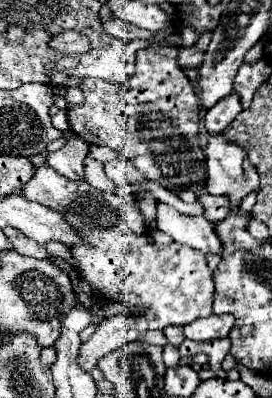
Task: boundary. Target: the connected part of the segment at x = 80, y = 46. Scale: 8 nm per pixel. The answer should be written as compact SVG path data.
M66 32L66 34L52 38L52 46L60 52L66 52L66 54L78 54L78 52L88 50L90 42L88 42L88 38L84 38L78 32Z

